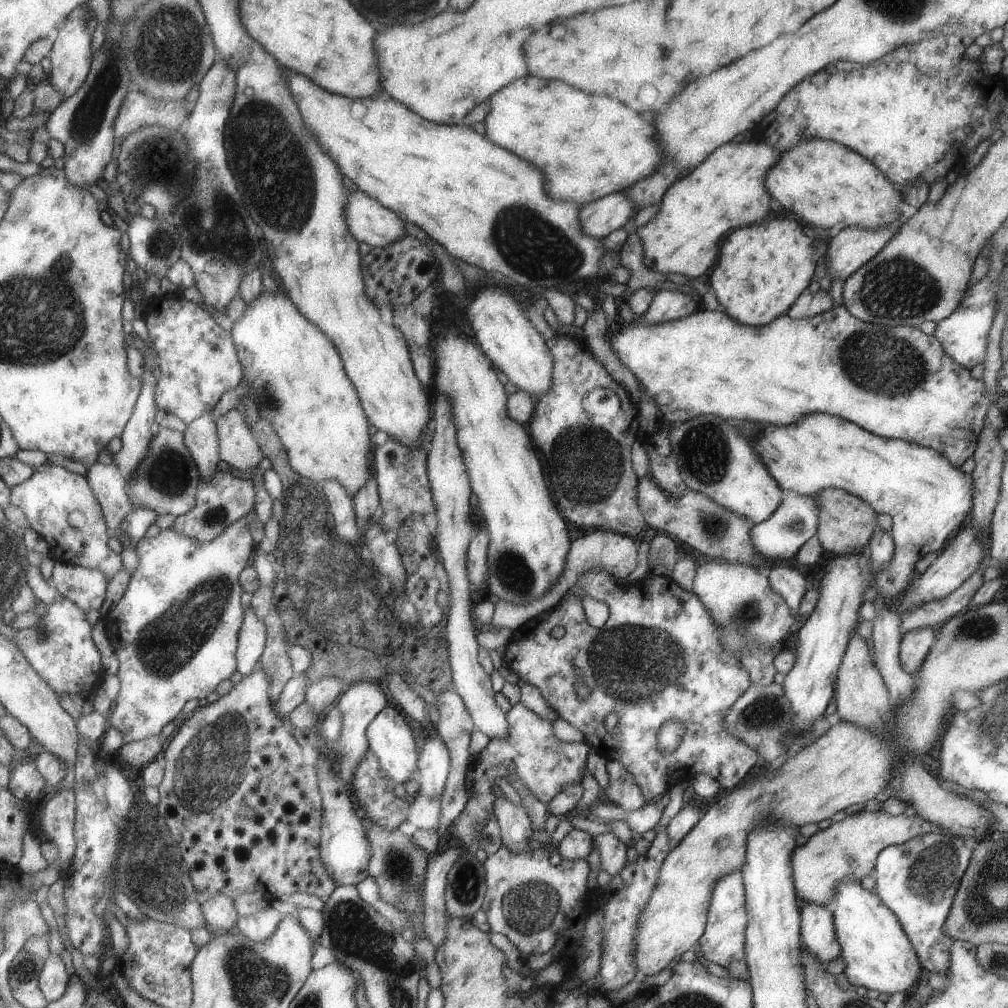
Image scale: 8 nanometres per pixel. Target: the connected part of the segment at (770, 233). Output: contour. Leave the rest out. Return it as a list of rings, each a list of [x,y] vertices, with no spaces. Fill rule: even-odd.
[[[771,218],[761,224],[737,228],[721,240],[709,284],[723,310],[735,321],[752,327],[767,324],[785,313],[807,289],[828,243],[807,237],[801,224],[791,218]]]

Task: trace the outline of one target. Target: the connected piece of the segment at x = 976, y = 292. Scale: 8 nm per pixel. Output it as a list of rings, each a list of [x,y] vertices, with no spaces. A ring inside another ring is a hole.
[[[992,250],[989,262],[989,270],[985,276],[974,285],[968,284],[957,308],[948,317],[937,321],[932,333],[939,341],[943,352],[967,370],[982,363],[983,358],[985,358],[987,332],[989,332],[989,326],[991,326],[992,318],[996,312],[996,288],[994,285],[996,277],[1004,266],[1004,253],[999,250]]]

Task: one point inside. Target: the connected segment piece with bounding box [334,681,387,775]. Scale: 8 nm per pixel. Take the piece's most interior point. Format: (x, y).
(360, 703)

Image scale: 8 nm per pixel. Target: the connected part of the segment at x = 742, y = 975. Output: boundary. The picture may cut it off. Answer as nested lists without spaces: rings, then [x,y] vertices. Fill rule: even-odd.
[[[739,871],[721,877],[712,888],[706,925],[697,942],[699,957],[702,960],[718,964],[727,970],[729,977],[742,981],[747,981],[749,976],[744,951],[744,932],[747,924],[745,899],[744,882]]]

